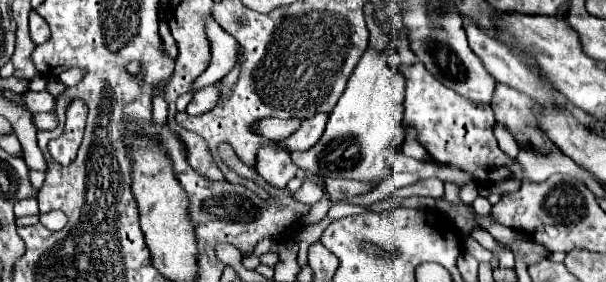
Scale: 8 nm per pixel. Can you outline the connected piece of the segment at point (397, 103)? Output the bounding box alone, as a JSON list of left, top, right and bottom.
[292,45,406,183]

